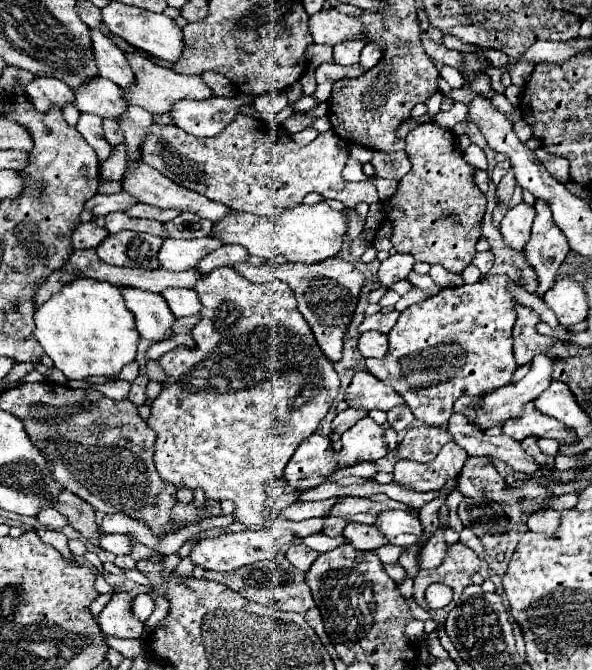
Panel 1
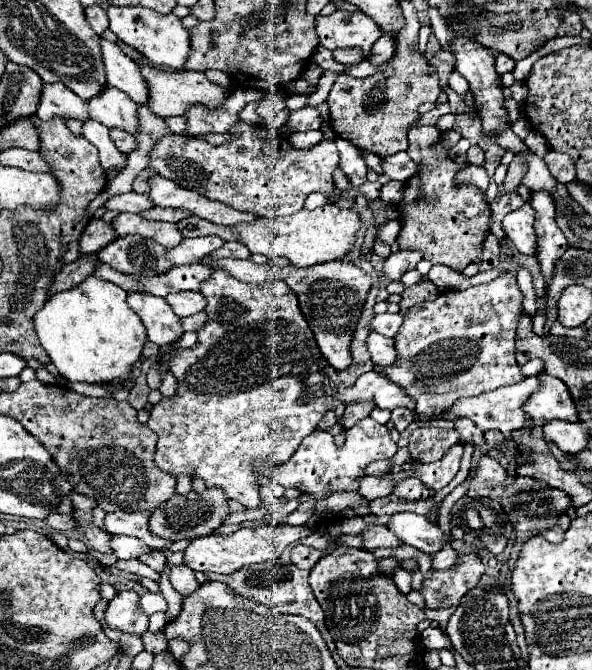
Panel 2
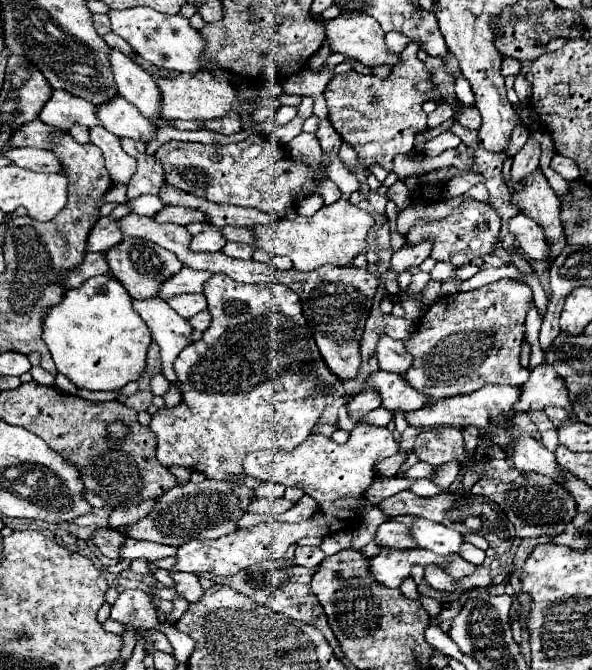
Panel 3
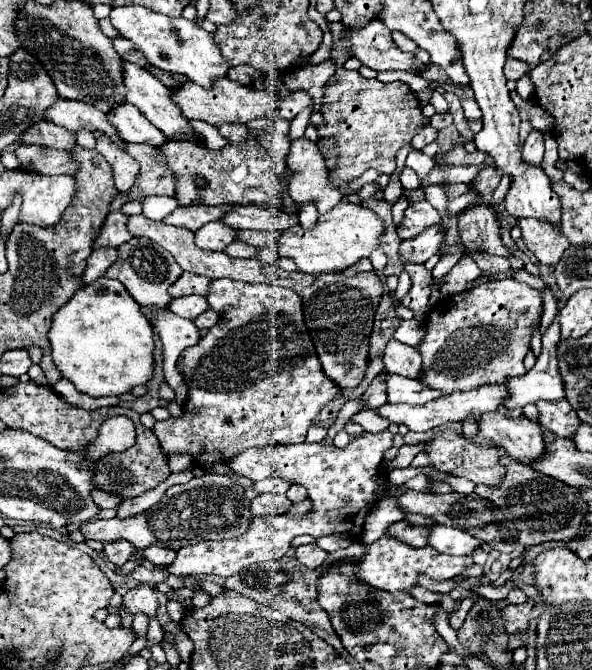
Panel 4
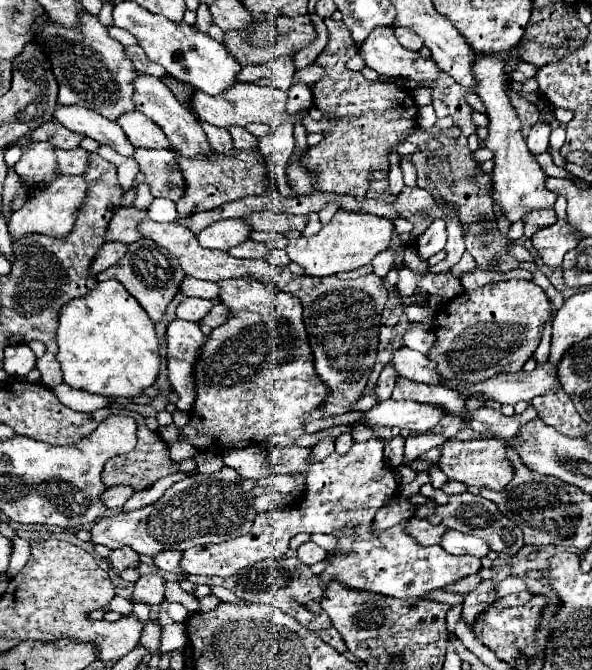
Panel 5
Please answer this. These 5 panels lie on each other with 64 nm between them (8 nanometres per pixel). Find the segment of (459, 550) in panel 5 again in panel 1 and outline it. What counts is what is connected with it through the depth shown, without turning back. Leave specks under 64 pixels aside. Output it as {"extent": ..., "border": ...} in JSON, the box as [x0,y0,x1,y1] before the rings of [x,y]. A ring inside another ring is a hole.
{"extent":[376,510,422,546],"border":[[[388,510],[378,516],[376,526],[394,546],[414,546],[422,538],[422,524],[418,516],[402,510]]]}

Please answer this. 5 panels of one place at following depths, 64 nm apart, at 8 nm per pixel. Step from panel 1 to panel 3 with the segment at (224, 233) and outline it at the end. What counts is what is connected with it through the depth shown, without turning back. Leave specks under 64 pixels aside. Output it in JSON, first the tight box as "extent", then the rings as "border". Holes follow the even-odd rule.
{"extent":[252,192,374,272],"border":[[[342,192],[342,198],[332,206],[320,208],[312,218],[296,216],[294,220],[278,220],[268,228],[252,228],[256,234],[254,248],[266,248],[272,254],[288,256],[294,262],[296,270],[312,272],[320,266],[334,264],[334,266],[348,266],[358,254],[364,252],[368,230],[374,226],[374,218],[350,204],[350,194]]]}

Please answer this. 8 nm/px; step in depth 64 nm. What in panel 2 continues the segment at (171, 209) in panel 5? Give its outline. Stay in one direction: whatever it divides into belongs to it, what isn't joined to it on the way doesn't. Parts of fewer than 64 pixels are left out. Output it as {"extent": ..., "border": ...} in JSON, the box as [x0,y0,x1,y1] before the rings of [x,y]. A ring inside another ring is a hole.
{"extent":[106,192,154,212],"border":[[[128,192],[122,196],[114,196],[106,202],[108,210],[118,210],[118,212],[142,212],[148,208],[154,208],[154,202],[150,200],[150,196],[146,194],[136,194],[136,192]]]}

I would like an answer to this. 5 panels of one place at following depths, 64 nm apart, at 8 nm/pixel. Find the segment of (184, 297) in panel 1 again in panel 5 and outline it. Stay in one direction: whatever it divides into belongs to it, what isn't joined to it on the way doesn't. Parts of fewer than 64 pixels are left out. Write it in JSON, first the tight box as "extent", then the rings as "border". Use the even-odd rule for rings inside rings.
{"extent":[176,298,214,322],"border":[[[186,298],[178,310],[176,316],[180,320],[188,320],[188,322],[200,322],[210,310],[212,310],[214,302],[212,300],[204,300],[204,298]]]}

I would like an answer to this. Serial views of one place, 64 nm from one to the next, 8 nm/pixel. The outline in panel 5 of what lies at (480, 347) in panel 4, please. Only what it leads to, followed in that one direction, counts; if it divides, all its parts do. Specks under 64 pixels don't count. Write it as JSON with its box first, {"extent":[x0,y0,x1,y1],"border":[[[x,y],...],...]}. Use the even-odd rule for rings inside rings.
{"extent":[428,280,554,382],"border":[[[506,280],[506,282],[494,282],[486,284],[482,288],[476,288],[472,292],[462,292],[458,298],[442,304],[440,314],[436,316],[436,344],[432,346],[428,358],[436,360],[440,368],[440,376],[444,380],[470,380],[480,382],[488,380],[496,374],[504,372],[520,372],[524,362],[532,358],[536,352],[544,324],[552,320],[554,306],[548,300],[546,292],[528,280]]]}

